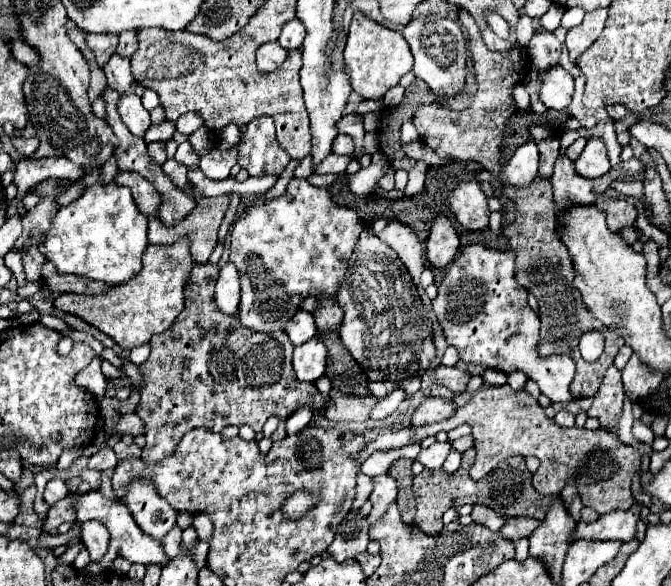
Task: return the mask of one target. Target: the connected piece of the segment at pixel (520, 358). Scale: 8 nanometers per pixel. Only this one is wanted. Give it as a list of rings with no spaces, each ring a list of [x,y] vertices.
[[[486,246],[464,248],[452,260],[446,278],[438,286],[432,310],[448,344],[458,350],[460,360],[506,374],[522,370],[552,402],[568,402],[572,400],[568,386],[574,378],[574,360],[570,356],[540,358],[536,354],[540,318],[528,306],[528,292],[514,278],[514,262],[516,254],[512,250]]]

